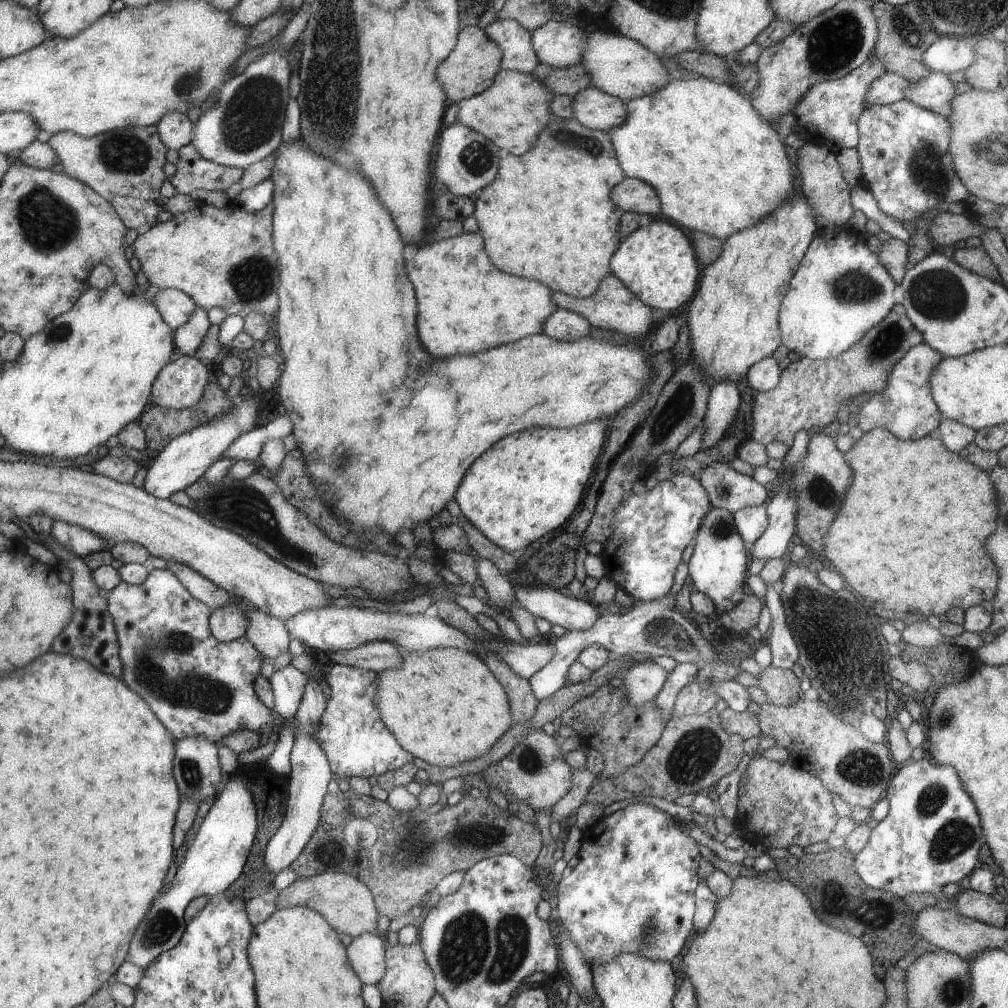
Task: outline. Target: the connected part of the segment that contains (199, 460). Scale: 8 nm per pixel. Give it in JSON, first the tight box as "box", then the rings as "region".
{"box":[143,391,262,499],"region":[[[262,391],[235,399],[231,411],[226,411],[219,418],[214,418],[211,422],[194,427],[191,431],[183,432],[172,439],[162,451],[153,455],[153,463],[147,472],[143,489],[156,498],[168,499],[172,493],[185,489],[202,478],[208,468],[223,456],[224,451],[227,451],[239,436],[256,429],[256,420],[261,415],[258,398],[261,394]]]}

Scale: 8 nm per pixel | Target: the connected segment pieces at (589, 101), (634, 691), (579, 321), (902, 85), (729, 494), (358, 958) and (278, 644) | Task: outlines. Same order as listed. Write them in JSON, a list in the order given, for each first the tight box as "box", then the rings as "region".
[{"box":[573,86,628,131],"region":[[[596,86],[581,90],[573,97],[573,113],[580,124],[599,131],[620,126],[628,116],[625,101]]]},{"box":[619,661,668,707],"region":[[[654,661],[636,663],[629,670],[619,675],[624,678],[624,692],[629,703],[637,707],[639,704],[655,700],[667,682],[668,671]]]},{"box":[542,309,590,342],"region":[[[556,309],[554,314],[543,324],[542,334],[556,340],[574,342],[588,337],[590,324],[582,314],[568,309]]]},{"box":[867,73,912,104],"region":[[[884,73],[871,84],[867,94],[867,104],[890,104],[905,98],[906,91],[912,86],[911,82],[900,73]]]},{"box":[698,463,768,512],"region":[[[726,463],[709,464],[702,469],[698,479],[707,489],[712,506],[718,509],[736,512],[744,507],[761,505],[768,498],[763,484],[736,472]]]},{"box":[348,933,384,985],"region":[[[364,933],[348,946],[352,968],[365,985],[377,985],[384,976],[384,940],[377,933]]]},{"box":[245,610,291,659],"region":[[[250,610],[248,618],[252,620],[245,635],[254,646],[264,653],[266,658],[274,659],[282,652],[289,652],[291,636],[285,627],[285,621],[272,615],[264,615],[261,611]]]}]

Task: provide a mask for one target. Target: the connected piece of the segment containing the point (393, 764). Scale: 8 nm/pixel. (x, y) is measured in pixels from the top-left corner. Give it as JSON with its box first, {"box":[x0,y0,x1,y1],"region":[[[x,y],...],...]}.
{"box":[315,663,415,778],"region":[[[335,663],[325,676],[332,694],[327,700],[327,708],[323,712],[322,723],[315,732],[315,739],[327,754],[332,772],[343,778],[370,778],[413,762],[415,756],[399,743],[395,733],[382,719],[377,703],[379,673]]]}

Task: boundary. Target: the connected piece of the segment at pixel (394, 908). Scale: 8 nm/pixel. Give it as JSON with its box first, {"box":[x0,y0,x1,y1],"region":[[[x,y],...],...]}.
{"box":[291,788,544,920],"region":[[[350,788],[346,792],[327,793],[322,807],[323,818],[320,819],[315,834],[311,836],[312,844],[309,842],[304,847],[299,858],[291,864],[292,868],[302,878],[328,871],[340,873],[340,814],[350,814],[350,818],[346,818],[346,824],[350,820],[358,820],[358,818],[374,824],[378,834],[376,834],[376,842],[372,846],[350,844],[348,840],[342,842],[342,852],[344,852],[342,873],[364,881],[374,893],[380,916],[388,916],[390,920],[398,918],[402,914],[408,914],[416,905],[424,906],[432,896],[432,892],[436,892],[436,885],[451,872],[467,871],[479,860],[486,860],[488,857],[502,853],[519,857],[524,864],[536,866],[536,860],[540,860],[540,852],[544,852],[544,828],[540,828],[540,824],[524,822],[510,809],[502,810],[485,798],[471,798],[466,793],[458,804],[447,804],[434,814],[426,812],[425,808],[420,812],[416,809],[402,813],[392,808],[388,801],[379,801],[371,795],[357,795]]]}

